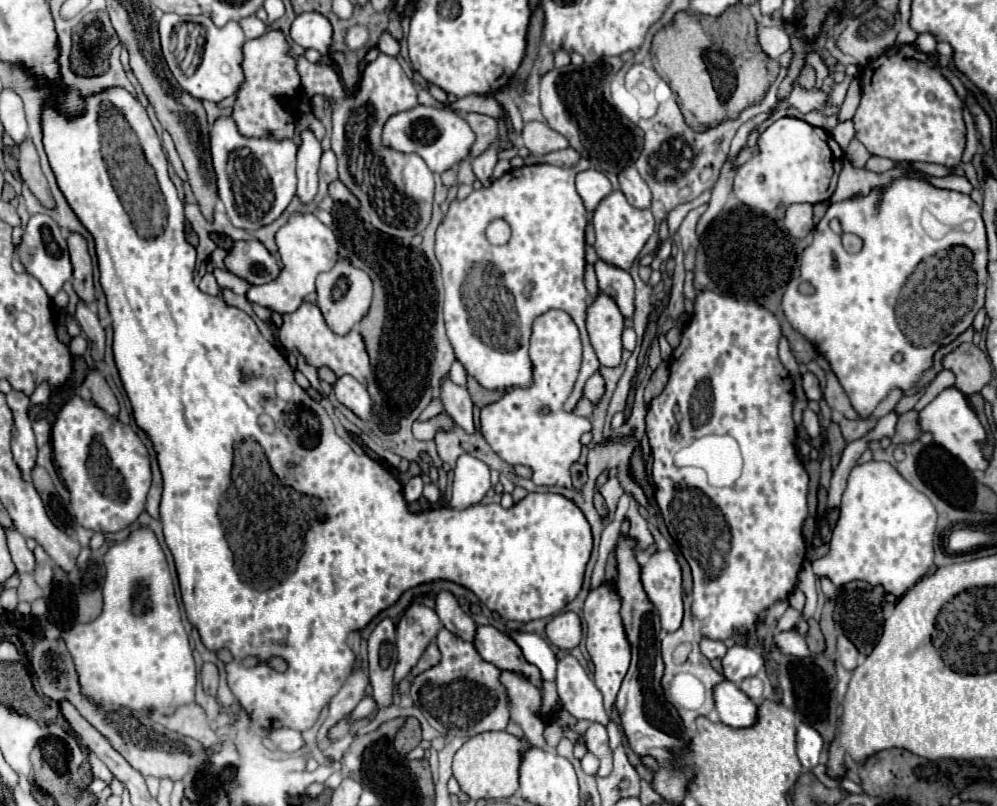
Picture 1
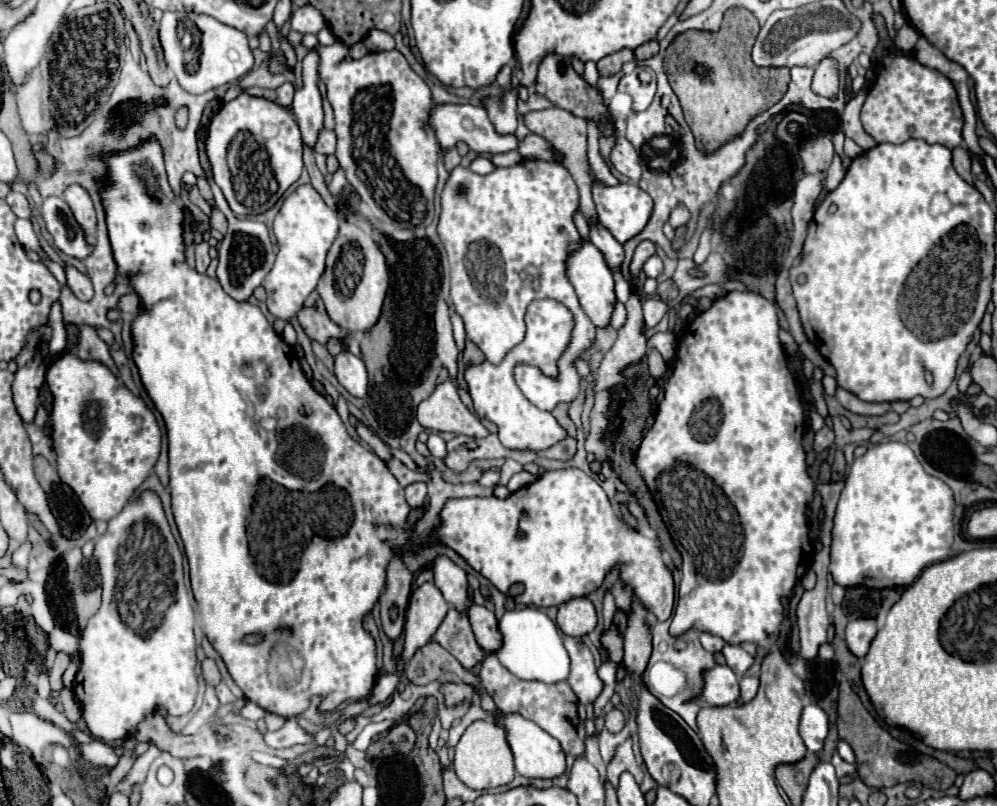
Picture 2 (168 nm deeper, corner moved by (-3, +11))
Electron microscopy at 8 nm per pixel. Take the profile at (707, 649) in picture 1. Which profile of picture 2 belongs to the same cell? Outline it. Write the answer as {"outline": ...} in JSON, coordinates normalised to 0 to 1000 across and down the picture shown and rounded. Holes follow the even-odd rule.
{"outline":[[[702,787],[702,797],[704,797],[704,801],[710,806],[710,809],[722,809],[724,806],[724,801],[728,799],[724,792],[720,792],[720,789],[714,789],[714,787]]]}

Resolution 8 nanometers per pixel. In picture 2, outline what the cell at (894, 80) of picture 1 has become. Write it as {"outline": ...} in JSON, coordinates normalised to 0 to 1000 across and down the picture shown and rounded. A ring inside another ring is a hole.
{"outline":[[[891,69],[885,77],[879,104],[869,119],[865,134],[867,161],[881,176],[905,179],[915,171],[925,171],[931,179],[959,184],[965,179],[965,136],[955,102],[941,87],[925,82],[917,69]]]}

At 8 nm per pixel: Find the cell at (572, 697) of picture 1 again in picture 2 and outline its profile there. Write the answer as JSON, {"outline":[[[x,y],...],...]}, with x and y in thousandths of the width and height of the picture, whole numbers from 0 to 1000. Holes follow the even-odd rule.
{"outline":[[[566,789],[566,801],[574,819],[574,831],[570,839],[572,854],[578,859],[584,873],[596,871],[604,859],[604,844],[598,836],[598,824],[592,804],[582,792],[574,789]]]}

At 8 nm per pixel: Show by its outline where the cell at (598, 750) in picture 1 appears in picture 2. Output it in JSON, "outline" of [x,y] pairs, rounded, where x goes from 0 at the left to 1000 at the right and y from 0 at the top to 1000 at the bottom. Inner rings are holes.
{"outline":[[[616,878],[616,881],[608,888],[608,903],[610,903],[612,908],[622,908],[626,901],[628,901],[626,886],[624,886],[620,878]]]}

